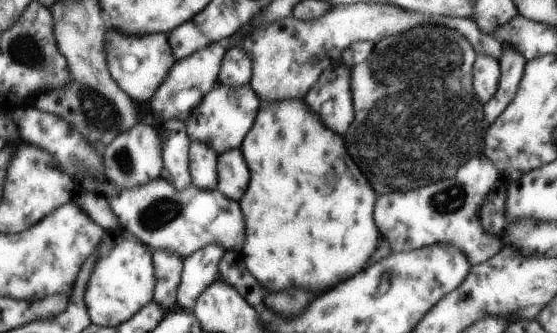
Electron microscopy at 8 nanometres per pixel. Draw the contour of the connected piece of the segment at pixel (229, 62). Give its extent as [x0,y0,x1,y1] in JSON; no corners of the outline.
[217,47,251,87]

